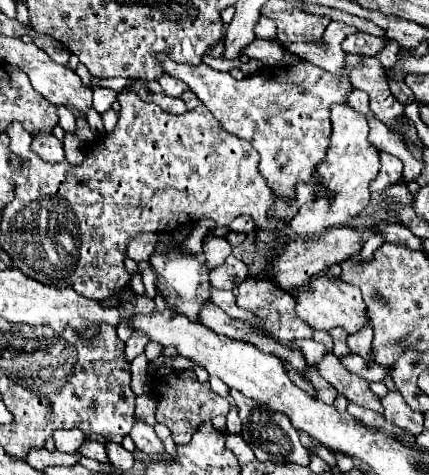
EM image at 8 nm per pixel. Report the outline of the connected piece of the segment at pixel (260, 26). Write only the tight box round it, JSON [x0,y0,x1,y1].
[255,17,277,41]

